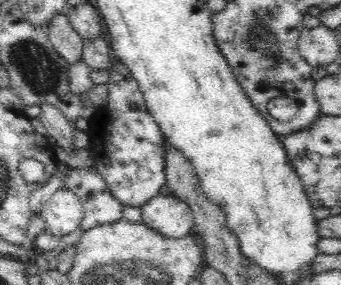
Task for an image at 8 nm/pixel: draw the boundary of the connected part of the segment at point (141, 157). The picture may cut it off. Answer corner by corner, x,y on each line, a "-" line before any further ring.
121,61
112,65
109,70
111,81
108,99
88,120
88,130
82,140
94,155
99,175
102,175
113,197
124,206
141,207
153,197
157,197
161,193
161,187
166,184
164,149
167,142
154,117
149,113
144,95
139,90
131,70

